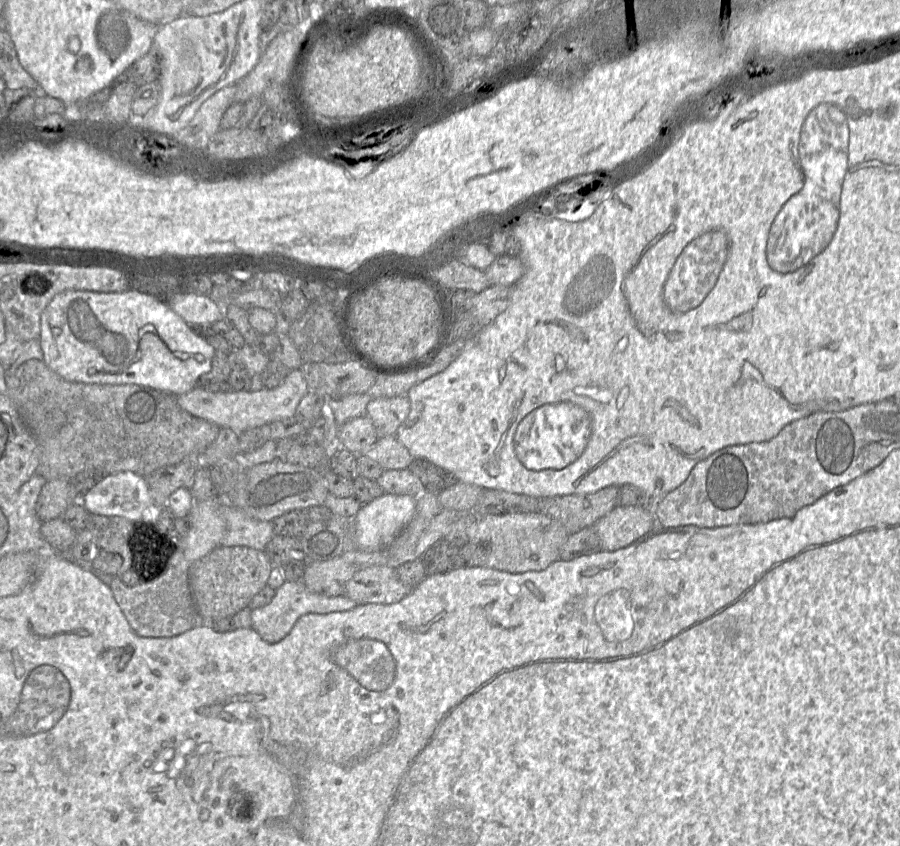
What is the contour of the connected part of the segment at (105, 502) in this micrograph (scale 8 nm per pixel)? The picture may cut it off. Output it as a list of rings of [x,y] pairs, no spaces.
[[[119,472],[101,476],[98,483],[88,492],[83,494],[79,500],[89,513],[100,514],[108,517],[120,516],[132,521],[134,525],[139,525],[134,527],[135,531],[139,529],[137,527],[141,528],[148,526],[148,511],[152,511],[152,505],[154,504],[148,490],[145,476],[134,472]]]

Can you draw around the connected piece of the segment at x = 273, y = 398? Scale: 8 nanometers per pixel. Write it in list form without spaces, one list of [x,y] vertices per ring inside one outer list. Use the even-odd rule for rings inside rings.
[[[301,369],[290,370],[283,383],[275,388],[262,388],[258,391],[211,392],[197,386],[191,391],[177,396],[178,403],[191,415],[229,428],[236,433],[261,428],[272,422],[292,418],[302,398],[308,393],[308,386]]]

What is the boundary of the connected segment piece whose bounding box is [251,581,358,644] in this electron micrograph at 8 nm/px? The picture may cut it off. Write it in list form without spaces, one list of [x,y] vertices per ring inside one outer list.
[[[285,581],[275,592],[267,605],[251,611],[251,628],[266,642],[274,644],[283,640],[292,630],[297,620],[308,613],[329,614],[355,608],[357,603],[345,595],[325,596],[309,591],[303,581]]]

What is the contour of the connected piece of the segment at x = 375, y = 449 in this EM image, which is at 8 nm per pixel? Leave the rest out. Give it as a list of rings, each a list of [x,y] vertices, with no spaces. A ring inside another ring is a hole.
[[[396,436],[379,438],[361,454],[378,462],[385,470],[409,468],[414,458]]]

